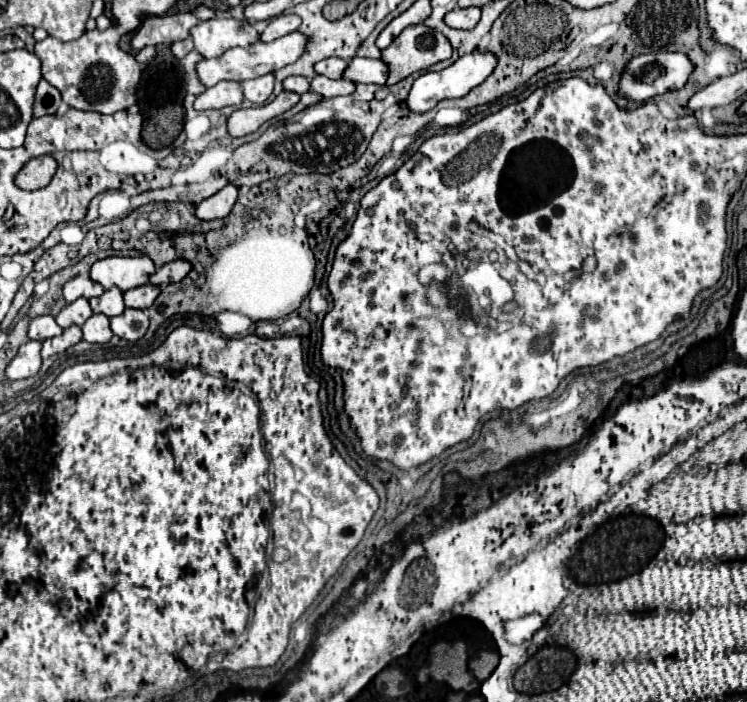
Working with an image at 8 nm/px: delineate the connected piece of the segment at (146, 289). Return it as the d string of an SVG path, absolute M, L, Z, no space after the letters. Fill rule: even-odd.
M141 285L141 287L135 287L135 289L129 289L123 293L123 301L125 301L125 307L133 307L133 309L147 309L153 305L153 301L157 299L159 295L159 287L155 285Z

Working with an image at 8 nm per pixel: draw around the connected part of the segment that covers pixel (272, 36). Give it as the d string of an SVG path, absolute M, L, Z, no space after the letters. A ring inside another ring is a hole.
M279 15L261 33L261 41L263 43L269 43L269 41L275 41L279 37L285 37L285 35L297 31L299 25L301 25L301 19L297 15Z

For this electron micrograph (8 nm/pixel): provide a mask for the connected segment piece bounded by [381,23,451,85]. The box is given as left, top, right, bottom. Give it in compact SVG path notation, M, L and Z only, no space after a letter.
M423 23L411 25L401 31L401 35L383 51L381 59L389 65L387 85L395 85L415 71L425 71L427 67L449 59L451 43L447 37Z

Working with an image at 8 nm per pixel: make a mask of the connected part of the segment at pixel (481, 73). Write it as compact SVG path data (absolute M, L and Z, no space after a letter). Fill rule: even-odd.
M471 51L463 57L459 57L453 65L445 67L443 71L437 71L437 73L423 73L421 77L415 79L411 91L409 91L409 97L405 99L405 105L415 111L415 113L425 113L429 109L433 109L441 99L455 99L455 97L463 97L467 95L473 87L481 85L489 75L491 71L495 69L495 55L491 55L491 51Z

